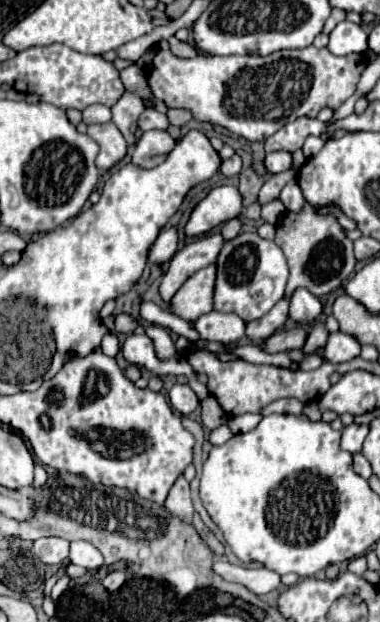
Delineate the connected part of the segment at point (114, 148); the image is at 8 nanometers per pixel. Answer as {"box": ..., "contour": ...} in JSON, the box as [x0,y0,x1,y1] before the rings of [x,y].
{"box":[87,121,127,171],"contour":[[[111,121],[103,125],[89,125],[87,135],[99,145],[99,155],[95,163],[101,171],[111,169],[115,163],[119,163],[125,157],[127,141]]]}

